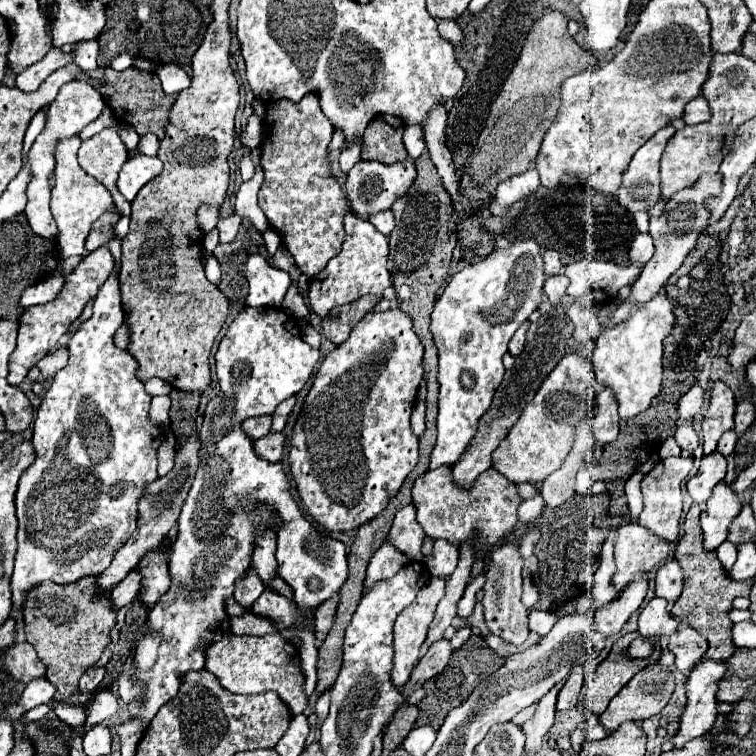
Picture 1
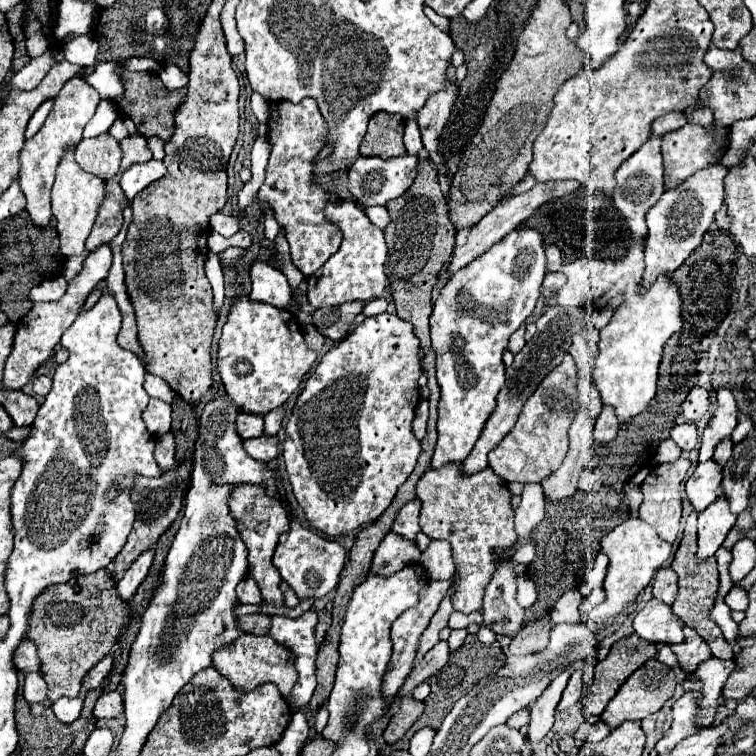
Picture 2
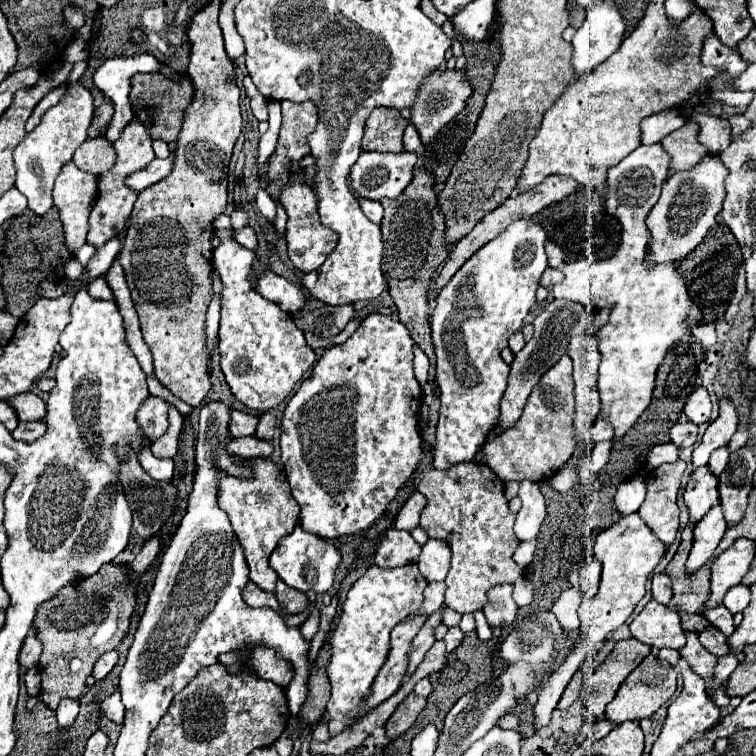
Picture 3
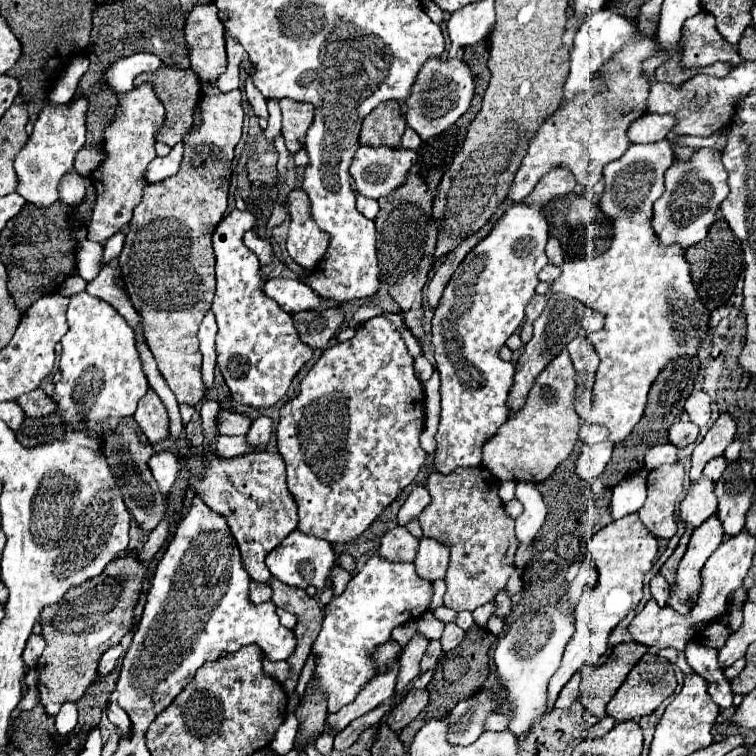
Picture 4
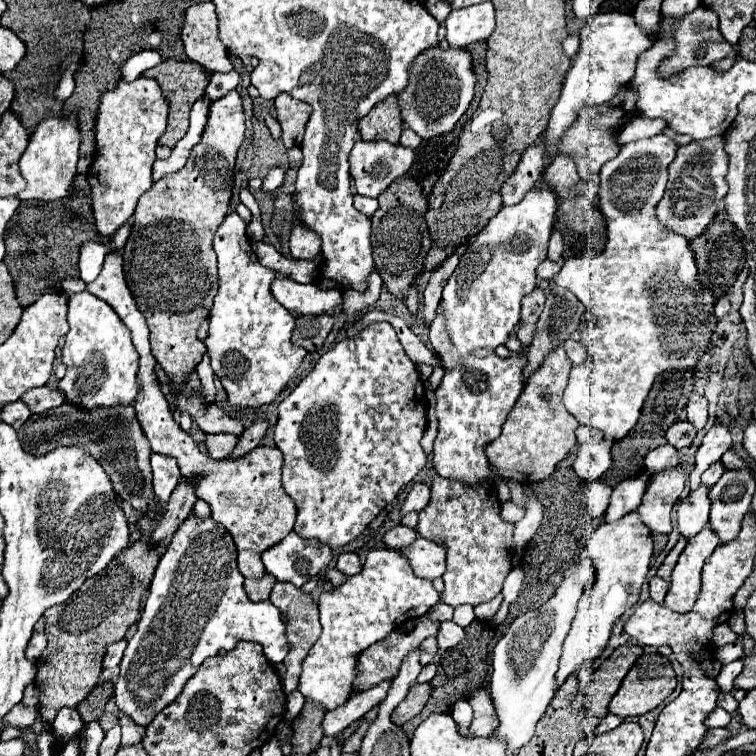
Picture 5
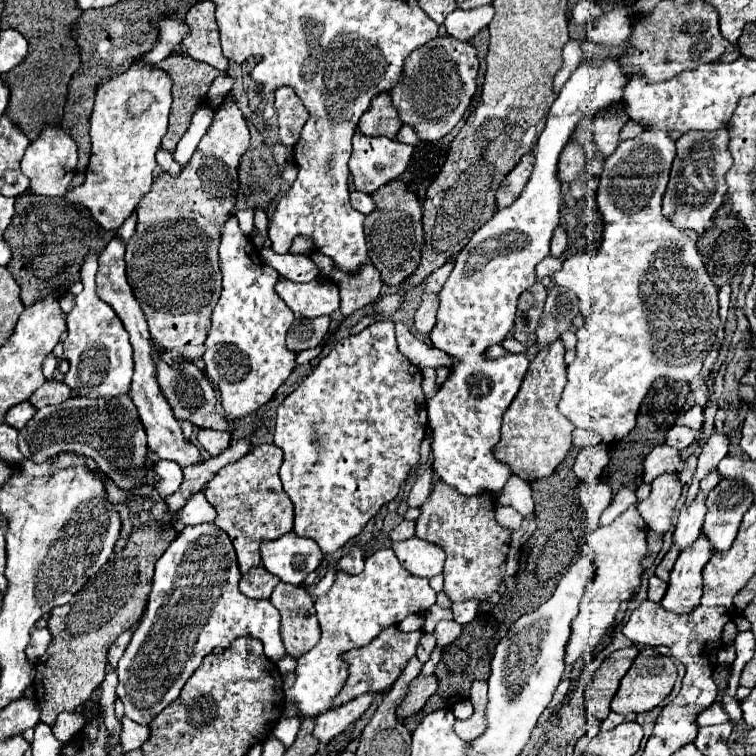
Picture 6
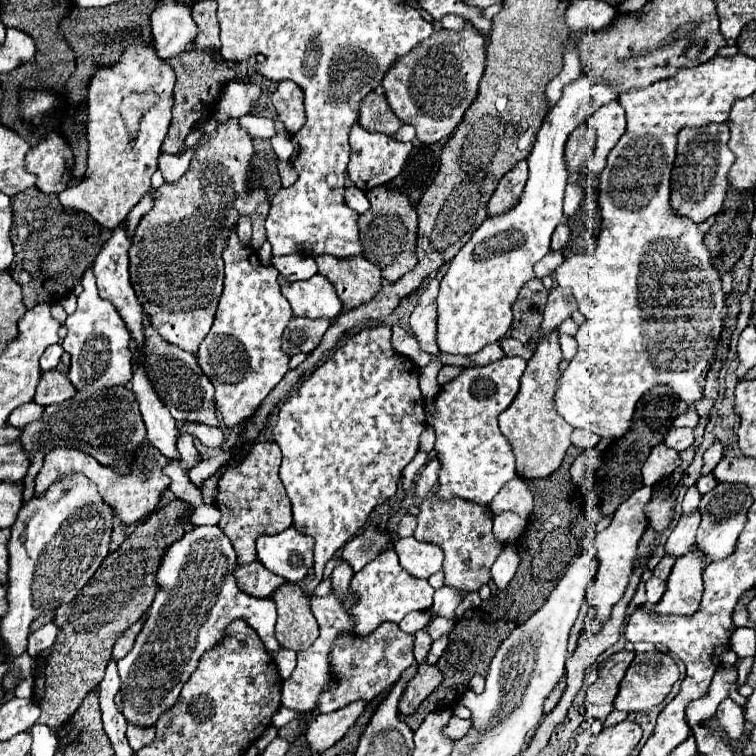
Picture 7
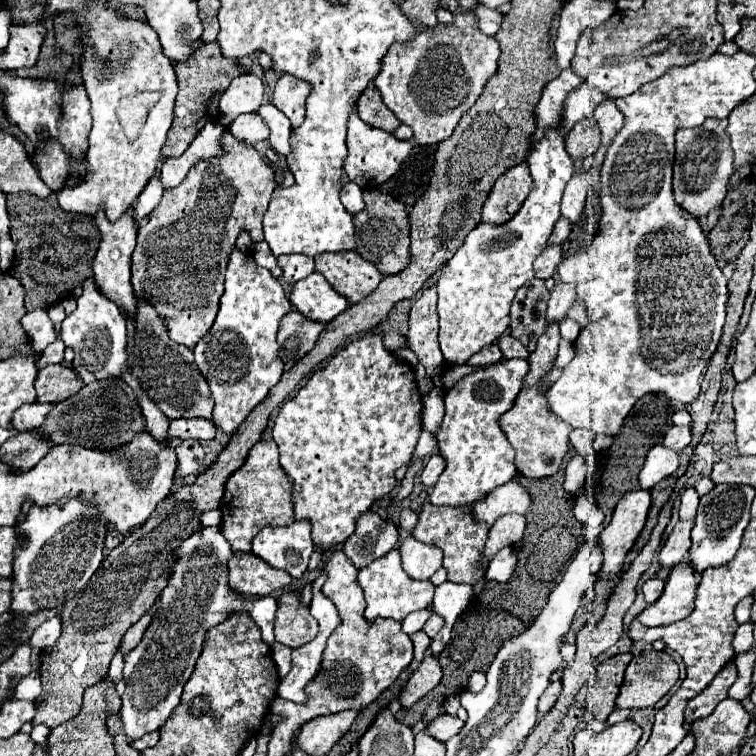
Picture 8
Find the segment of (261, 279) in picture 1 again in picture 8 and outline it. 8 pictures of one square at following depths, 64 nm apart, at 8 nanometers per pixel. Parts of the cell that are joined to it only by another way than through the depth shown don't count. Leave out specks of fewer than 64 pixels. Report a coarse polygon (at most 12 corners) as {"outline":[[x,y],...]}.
{"outline":[[320,272],[298,280],[288,300],[330,322],[348,308]]}

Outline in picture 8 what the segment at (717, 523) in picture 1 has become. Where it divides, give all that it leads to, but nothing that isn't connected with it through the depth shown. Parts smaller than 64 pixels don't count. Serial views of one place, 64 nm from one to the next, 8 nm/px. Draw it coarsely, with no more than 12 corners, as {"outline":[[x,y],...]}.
{"outline":[[690,560],[670,570],[664,594],[638,616],[662,626],[694,610],[698,572]]}

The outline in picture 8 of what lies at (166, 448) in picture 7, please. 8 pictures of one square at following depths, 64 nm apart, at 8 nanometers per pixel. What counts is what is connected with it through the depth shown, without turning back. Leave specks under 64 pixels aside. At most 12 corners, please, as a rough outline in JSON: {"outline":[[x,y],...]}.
{"outline":[[138,390],[146,432],[168,444],[170,418]]}

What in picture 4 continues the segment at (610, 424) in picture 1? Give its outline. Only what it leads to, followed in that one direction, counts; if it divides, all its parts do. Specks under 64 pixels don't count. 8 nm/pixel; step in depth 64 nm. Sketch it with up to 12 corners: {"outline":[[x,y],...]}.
{"outline":[[598,424],[580,428],[580,438],[586,444],[608,438],[608,428]]}

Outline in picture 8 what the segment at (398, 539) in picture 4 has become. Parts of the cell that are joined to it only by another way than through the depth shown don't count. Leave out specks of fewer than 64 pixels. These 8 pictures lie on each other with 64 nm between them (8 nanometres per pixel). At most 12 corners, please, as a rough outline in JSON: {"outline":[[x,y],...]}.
{"outline":[[410,508],[400,514],[400,528],[412,532],[418,514]]}

